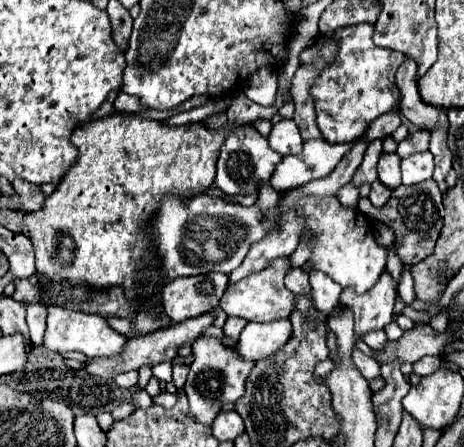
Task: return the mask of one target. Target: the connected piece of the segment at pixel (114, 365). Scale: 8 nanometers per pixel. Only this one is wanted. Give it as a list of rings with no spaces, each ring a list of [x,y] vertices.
[[[208,312],[204,316],[196,316],[192,320],[184,320],[180,324],[170,324],[168,328],[162,328],[158,332],[152,332],[152,334],[146,334],[146,336],[136,336],[136,338],[130,338],[124,352],[120,356],[114,356],[114,358],[100,358],[100,360],[88,360],[84,362],[84,370],[90,372],[92,376],[100,376],[100,378],[114,378],[122,372],[130,372],[130,370],[138,370],[140,366],[148,364],[148,366],[154,366],[154,364],[160,364],[160,362],[170,362],[176,358],[176,350],[182,346],[182,344],[192,344],[196,338],[200,338],[200,334],[204,332],[204,328],[212,326],[214,322],[214,314]]]

